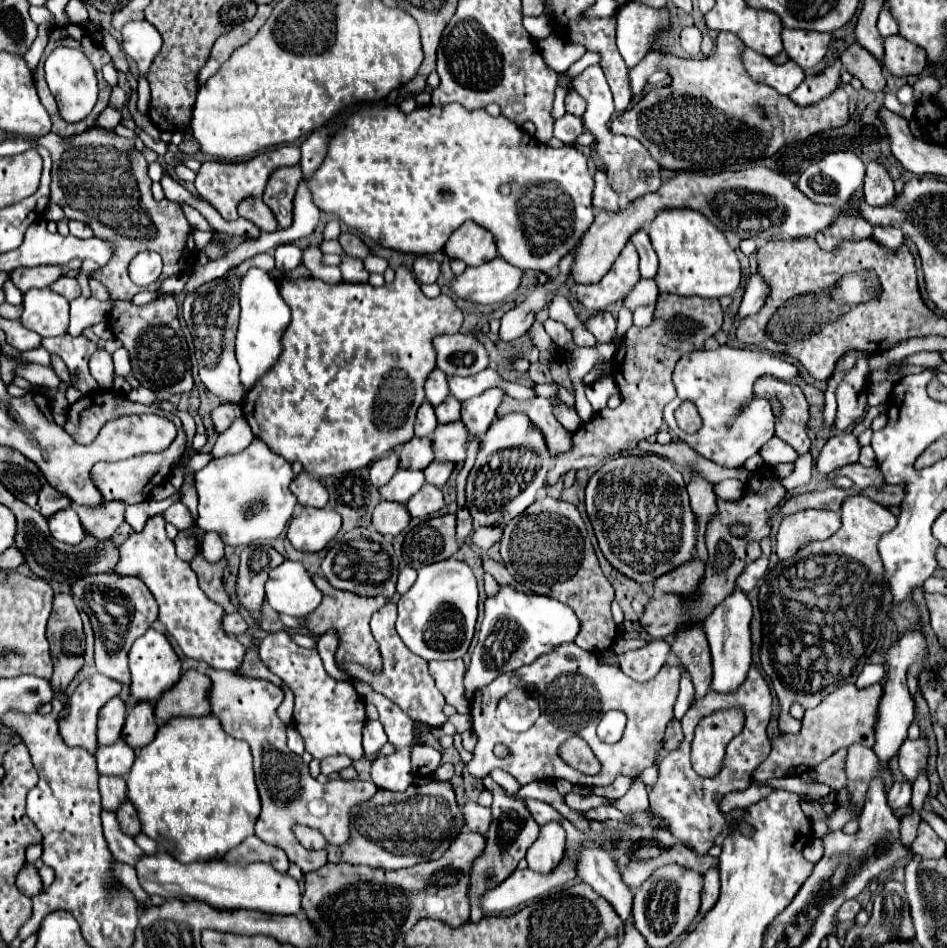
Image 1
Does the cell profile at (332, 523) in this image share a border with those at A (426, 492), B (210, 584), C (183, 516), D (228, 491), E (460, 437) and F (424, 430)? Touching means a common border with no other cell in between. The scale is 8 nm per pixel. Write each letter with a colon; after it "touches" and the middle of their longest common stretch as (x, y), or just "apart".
A: apart
B: apart
C: apart
D: touches (288, 522)
E: apart
F: apart

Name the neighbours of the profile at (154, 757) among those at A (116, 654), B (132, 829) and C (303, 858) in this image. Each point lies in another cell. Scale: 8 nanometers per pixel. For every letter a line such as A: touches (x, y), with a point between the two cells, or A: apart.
A: apart
B: touches (136, 812)
C: touches (252, 764)

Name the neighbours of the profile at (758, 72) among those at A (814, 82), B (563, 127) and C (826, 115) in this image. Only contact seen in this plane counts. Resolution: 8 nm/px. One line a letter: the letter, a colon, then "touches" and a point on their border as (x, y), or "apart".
A: touches (799, 85)
B: apart
C: touches (755, 80)

